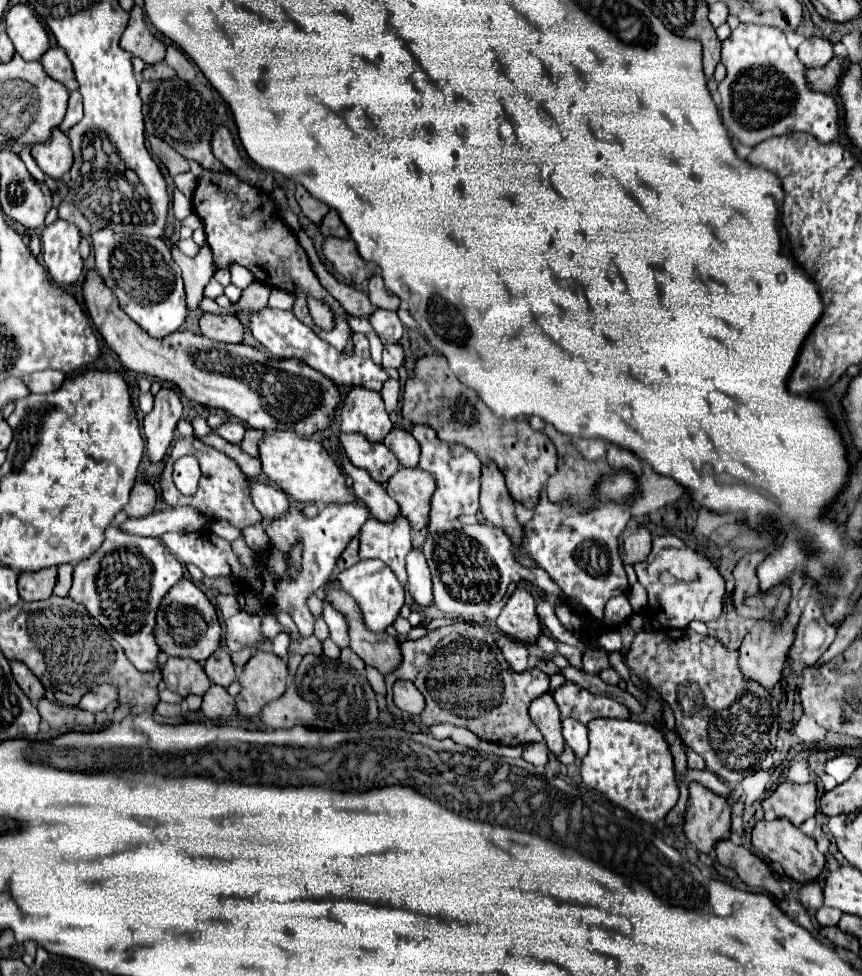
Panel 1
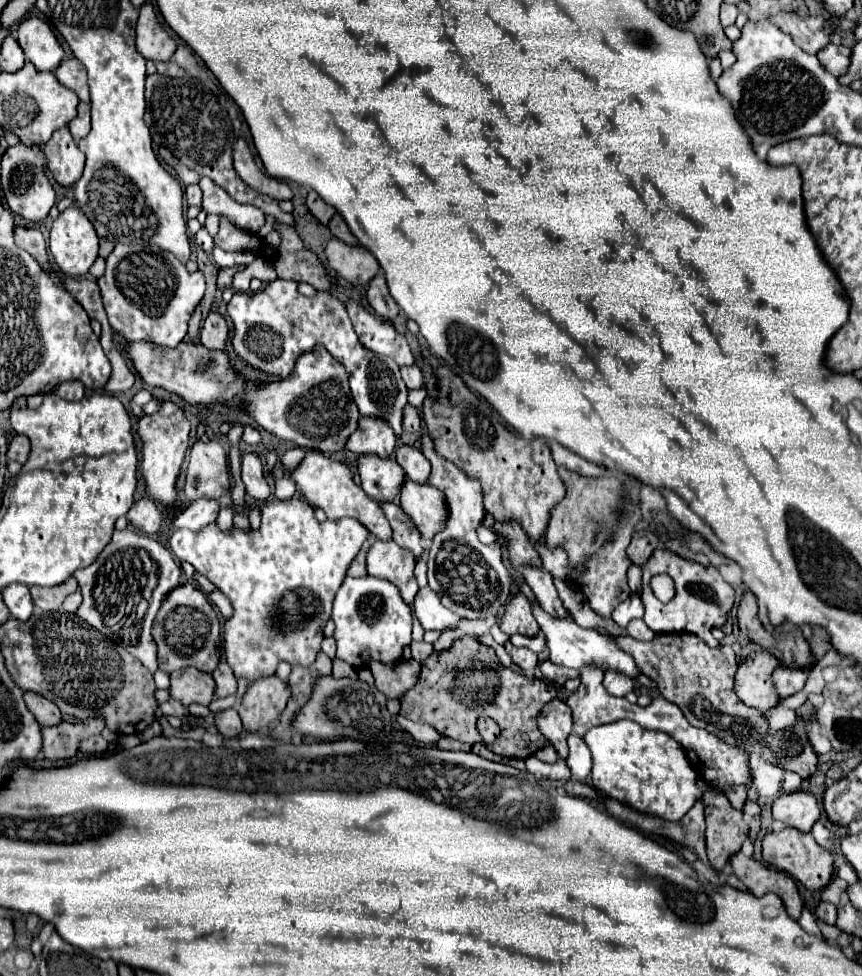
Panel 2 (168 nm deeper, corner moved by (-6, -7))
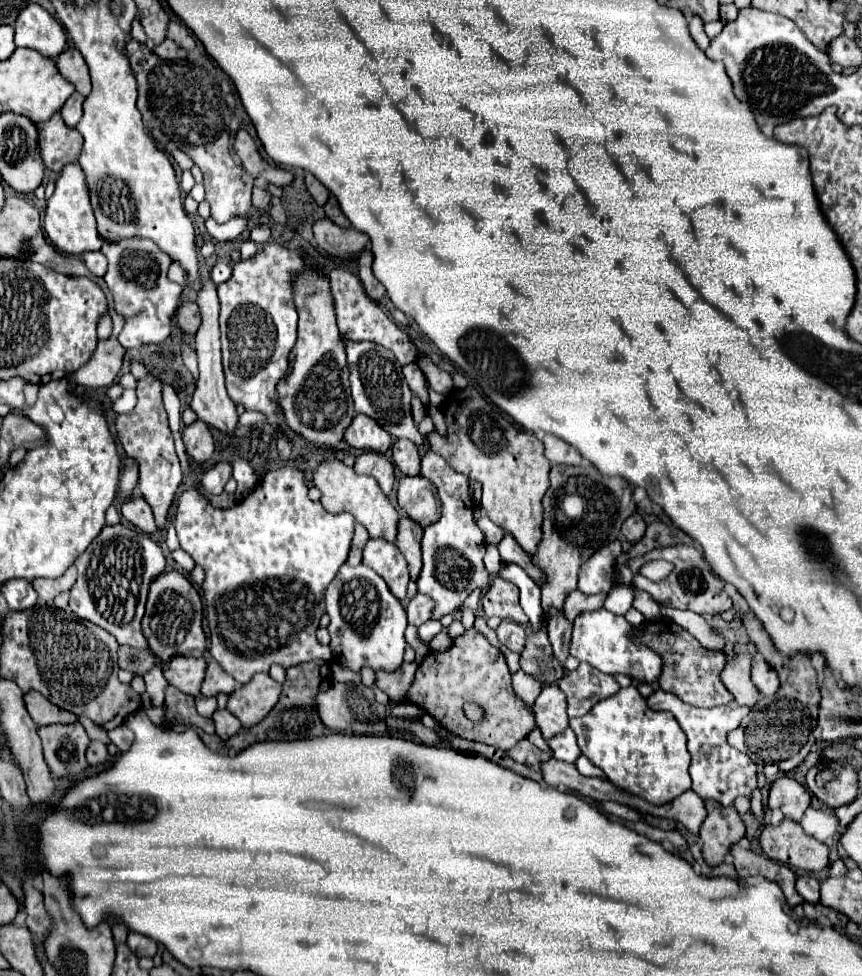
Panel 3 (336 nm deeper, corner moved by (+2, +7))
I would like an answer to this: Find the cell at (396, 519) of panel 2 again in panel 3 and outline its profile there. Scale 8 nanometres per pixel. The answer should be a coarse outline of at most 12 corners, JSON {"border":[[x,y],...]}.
{"border":[[413,519],[399,521],[397,547],[413,581],[421,573],[423,529]]}

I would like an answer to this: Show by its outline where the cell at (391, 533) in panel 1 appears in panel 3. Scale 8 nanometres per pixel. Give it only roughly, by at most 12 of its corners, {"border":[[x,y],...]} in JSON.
{"border":[[369,539],[363,565],[405,599],[409,571],[395,543]]}

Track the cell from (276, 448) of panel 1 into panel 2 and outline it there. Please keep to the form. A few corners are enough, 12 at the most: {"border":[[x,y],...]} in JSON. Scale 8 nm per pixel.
{"border":[[319,451],[291,471],[327,519],[353,517],[381,541],[391,527],[347,465]]}

